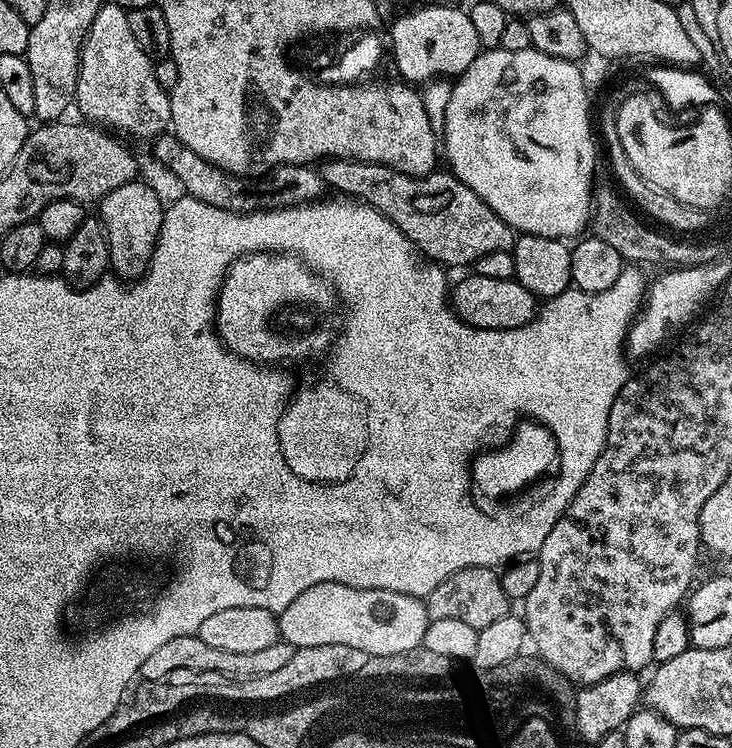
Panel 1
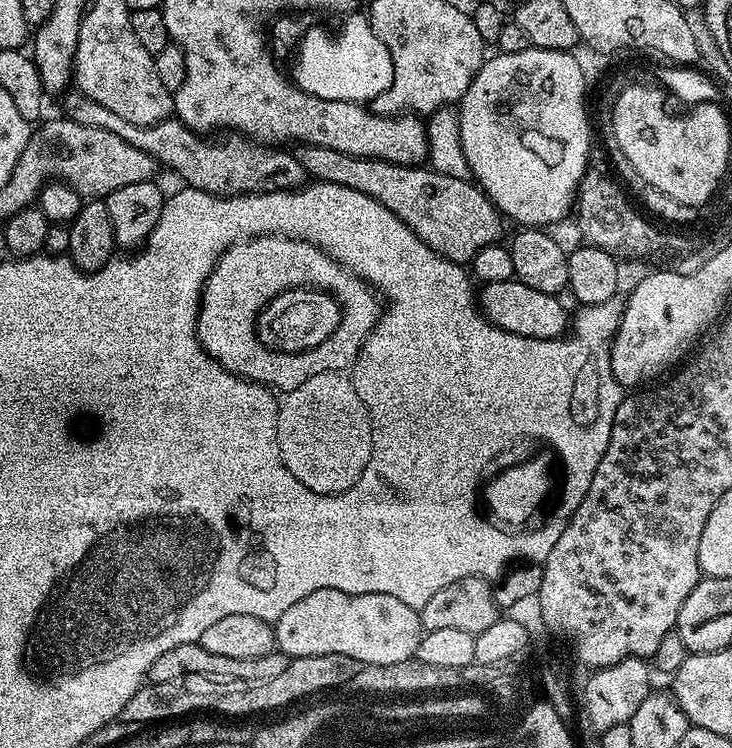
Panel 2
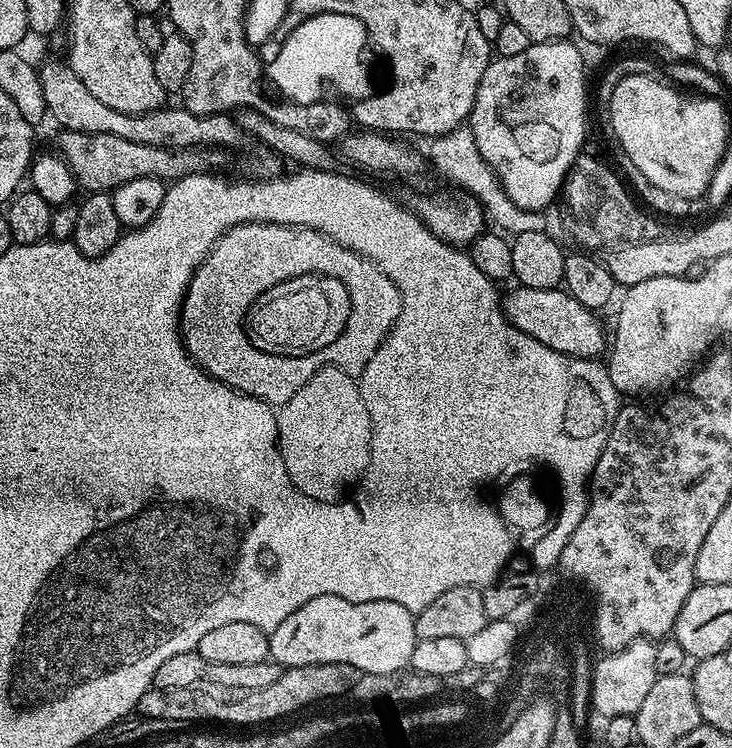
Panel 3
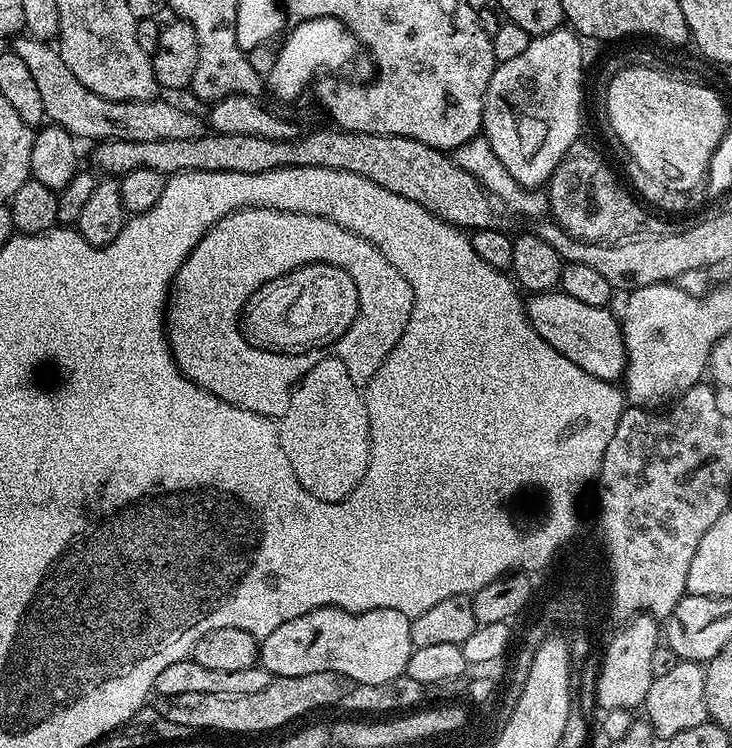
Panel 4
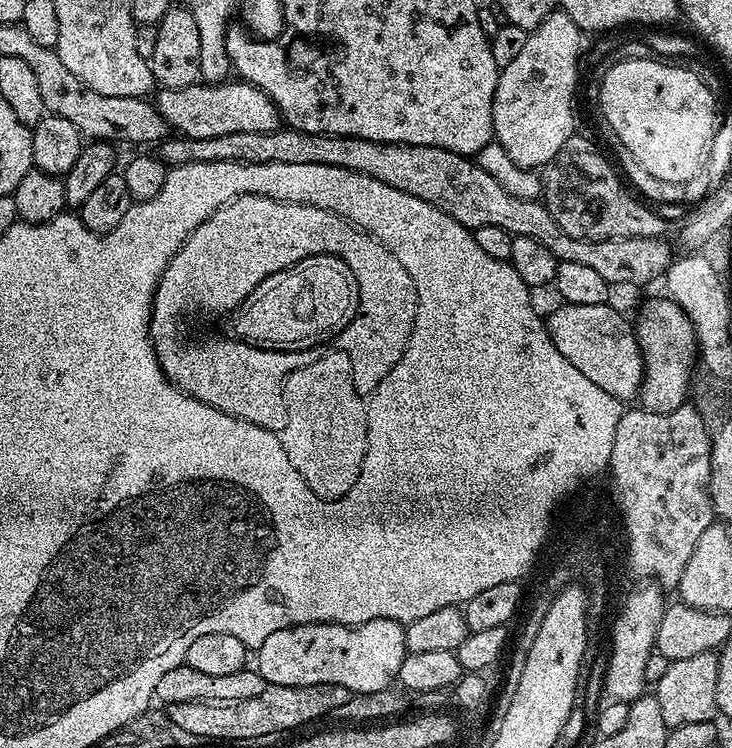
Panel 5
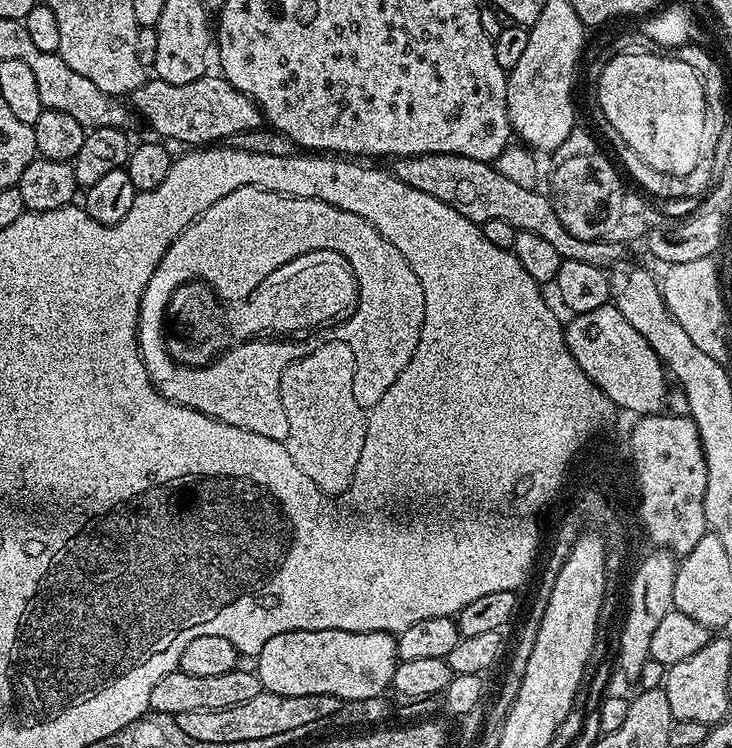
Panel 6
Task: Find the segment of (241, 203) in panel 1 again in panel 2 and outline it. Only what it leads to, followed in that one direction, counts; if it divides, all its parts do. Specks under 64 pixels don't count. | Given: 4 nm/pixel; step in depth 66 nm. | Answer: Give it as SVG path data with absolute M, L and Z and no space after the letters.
M79 90L69 91L63 100L63 115L67 119L118 134L122 142L130 142L130 146L150 154L157 165L164 167L165 164L170 171L177 172L189 188L215 196L246 196L258 192L291 192L305 183L302 166L291 151L257 144L243 134L224 134L221 140L208 140L212 138L202 138L201 133L190 130L175 118L150 126L138 126L134 122L126 122L126 118L118 118L114 110L106 110L106 106L94 102Z

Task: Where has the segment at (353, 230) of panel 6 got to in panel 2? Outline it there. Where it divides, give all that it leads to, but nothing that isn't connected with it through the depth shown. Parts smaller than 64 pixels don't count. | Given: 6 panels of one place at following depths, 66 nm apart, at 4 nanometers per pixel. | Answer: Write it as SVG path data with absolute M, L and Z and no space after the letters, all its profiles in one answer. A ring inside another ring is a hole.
M254 236L250 240L241 240L232 244L220 256L220 261L212 268L204 284L204 293L200 296L200 313L196 319L196 336L210 359L216 360L230 374L241 376L243 380L253 380L265 388L287 394L306 382L308 378L323 372L343 373L356 363L360 349L374 330L382 311L382 300L371 284L355 276L349 268L341 266L330 258L317 244L309 240L296 240L292 236ZM291 288L317 288L320 292L331 292L340 301L340 345L334 350L336 360L319 360L315 351L310 352L275 352L256 337L256 319L258 314L278 294Z

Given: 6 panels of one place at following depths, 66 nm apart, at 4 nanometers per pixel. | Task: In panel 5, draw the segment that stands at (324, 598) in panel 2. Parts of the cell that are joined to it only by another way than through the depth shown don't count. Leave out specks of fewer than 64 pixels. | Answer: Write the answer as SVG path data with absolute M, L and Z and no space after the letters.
M378 618L365 624L299 624L293 628L274 630L255 653L254 668L262 674L265 685L316 686L334 684L350 690L353 694L377 692L393 687L399 677L400 667L406 655L404 647L405 625L397 620Z

